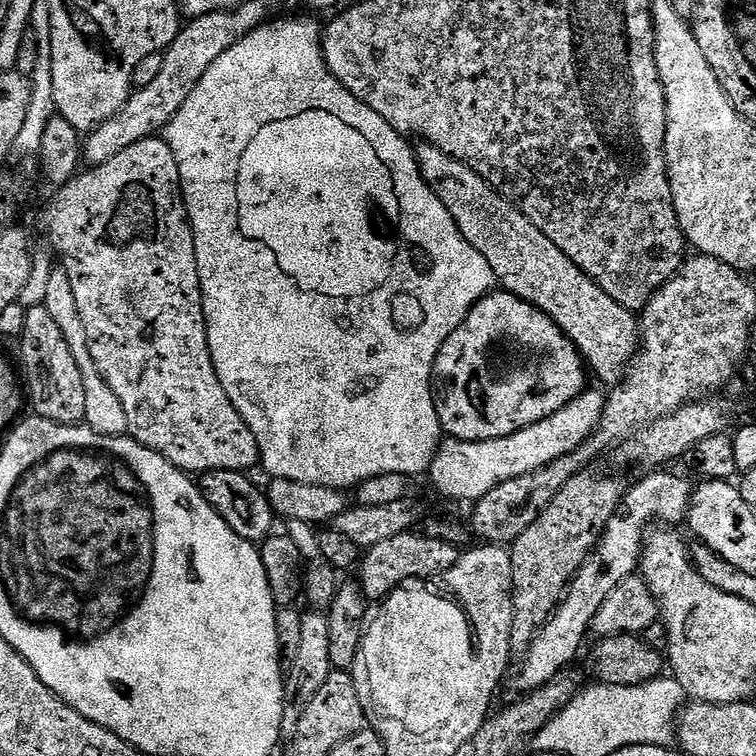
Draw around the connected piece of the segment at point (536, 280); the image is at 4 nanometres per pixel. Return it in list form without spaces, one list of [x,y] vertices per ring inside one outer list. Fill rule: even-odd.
[[[421,143],[419,147],[420,149],[415,149],[414,155],[422,178],[430,186],[430,190],[434,190],[442,206],[446,206],[450,218],[454,218],[462,238],[466,238],[466,242],[470,242],[470,246],[474,246],[474,250],[478,250],[478,254],[482,254],[482,258],[490,262],[490,270],[494,270],[499,287],[521,296],[535,308],[541,308],[579,348],[587,367],[596,371],[597,378],[605,380],[608,386],[615,385],[625,375],[630,361],[638,351],[638,320],[633,309],[614,302],[610,294],[603,292],[570,257],[562,254],[562,250],[558,250],[558,246],[550,242],[550,238],[546,238],[546,234],[542,234],[542,230],[538,230],[538,226],[534,226],[534,222],[530,222],[530,218],[522,215],[509,200],[491,188],[473,168],[448,156],[433,144]]]

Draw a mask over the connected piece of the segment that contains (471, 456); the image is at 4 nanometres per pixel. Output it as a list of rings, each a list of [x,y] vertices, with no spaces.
[[[585,391],[583,394],[571,400],[562,410],[542,418],[540,422],[534,422],[532,426],[526,426],[506,438],[494,438],[493,440],[454,440],[445,439],[436,449],[436,457],[430,462],[430,476],[432,472],[432,484],[444,496],[452,500],[469,500],[475,502],[481,500],[494,486],[502,482],[510,482],[510,478],[522,478],[522,474],[530,474],[539,468],[547,468],[558,458],[573,452],[580,447],[585,440],[596,431],[597,424],[604,417],[605,393]]]

